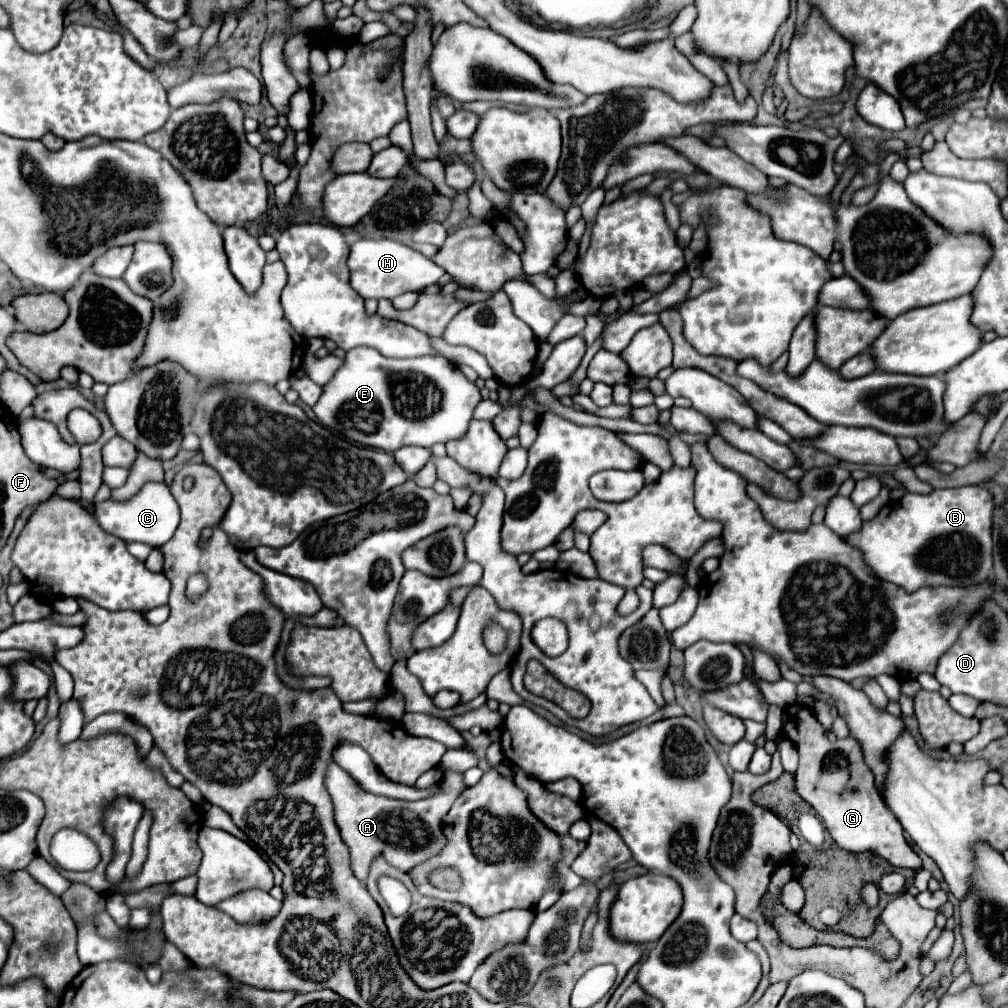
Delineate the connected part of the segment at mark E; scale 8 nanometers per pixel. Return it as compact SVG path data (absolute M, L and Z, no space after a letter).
M356 347L346 353L344 365L336 371L334 379L324 385L324 393L312 409L324 427L342 433L346 439L394 453L404 445L432 447L448 439L464 437L480 399L478 387L468 381L458 367L454 369L446 357L390 359L376 353L372 347Z

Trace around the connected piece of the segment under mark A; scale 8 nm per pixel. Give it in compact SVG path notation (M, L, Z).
M328 761L324 775L324 785L334 805L334 821L340 829L340 837L348 845L352 857L352 873L364 881L374 857L382 855L390 865L400 871L408 871L420 861L436 855L444 847L444 835L440 831L440 821L456 801L456 797L466 789L462 773L446 771L438 789L432 797L420 801L400 801L364 791L336 761Z

